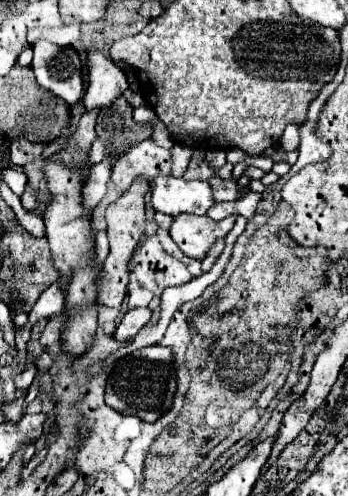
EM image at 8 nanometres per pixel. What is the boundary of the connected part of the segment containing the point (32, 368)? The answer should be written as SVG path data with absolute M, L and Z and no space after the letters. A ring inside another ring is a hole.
M28 363L26 371L22 371L17 377L14 377L14 383L18 389L28 389L36 377L36 365L34 363Z

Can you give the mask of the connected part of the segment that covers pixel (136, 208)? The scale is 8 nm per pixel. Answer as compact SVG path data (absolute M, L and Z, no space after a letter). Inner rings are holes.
M136 179L114 203L106 209L106 223L108 223L108 239L110 239L110 253L100 269L98 277L98 303L106 307L118 307L122 305L126 297L126 285L128 285L128 261L132 257L132 251L138 247L144 229L146 229L146 217L144 217L144 199L150 193L150 183L146 179Z

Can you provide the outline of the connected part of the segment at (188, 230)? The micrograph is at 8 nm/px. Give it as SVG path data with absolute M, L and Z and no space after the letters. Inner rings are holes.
M182 213L174 217L170 227L170 237L182 249L184 255L194 259L204 259L210 245L216 239L224 237L234 227L236 217L238 215L228 215L222 221L214 221L206 215Z

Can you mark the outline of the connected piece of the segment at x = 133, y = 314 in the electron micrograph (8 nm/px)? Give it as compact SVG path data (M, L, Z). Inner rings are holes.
M144 307L144 309L130 309L124 317L122 317L122 321L120 321L120 325L116 327L116 331L114 331L114 339L116 341L128 341L128 339L132 339L148 321L150 321L150 315L152 315L152 311L148 309L148 307Z

